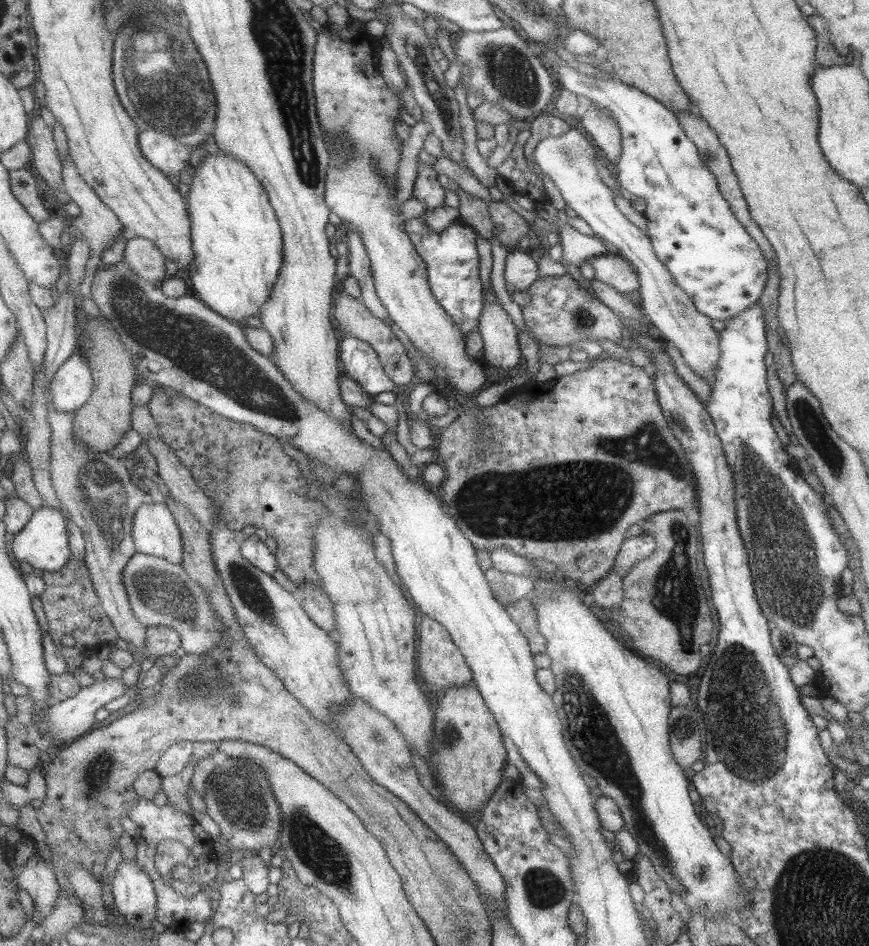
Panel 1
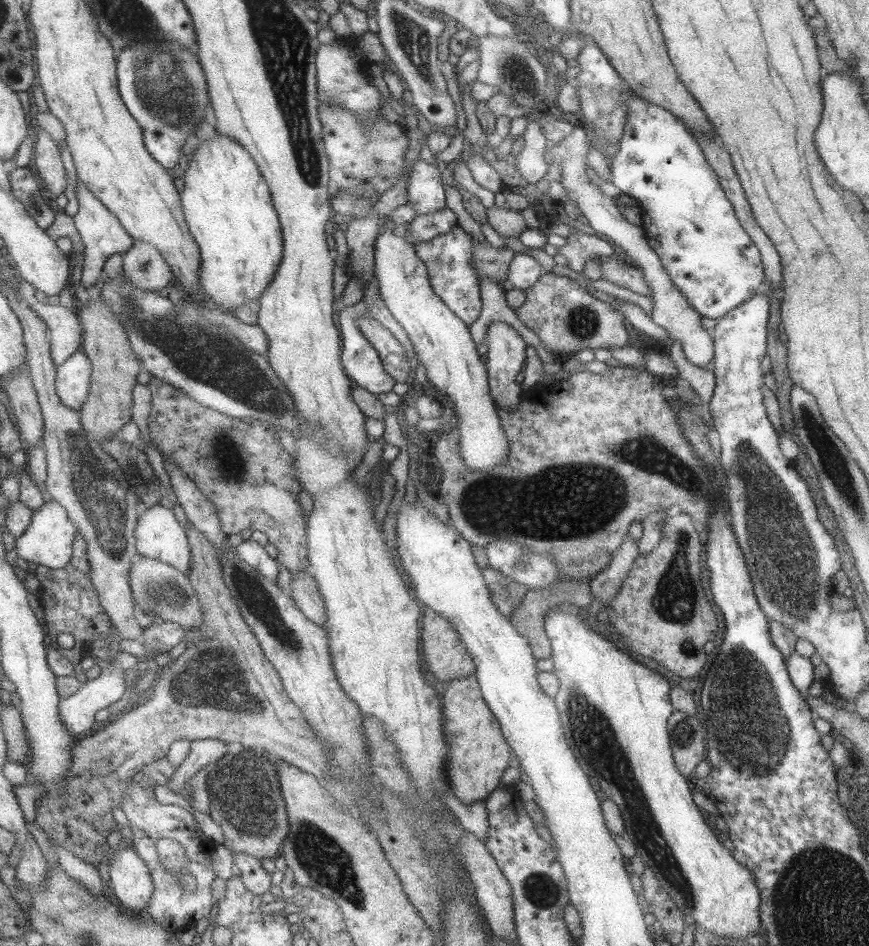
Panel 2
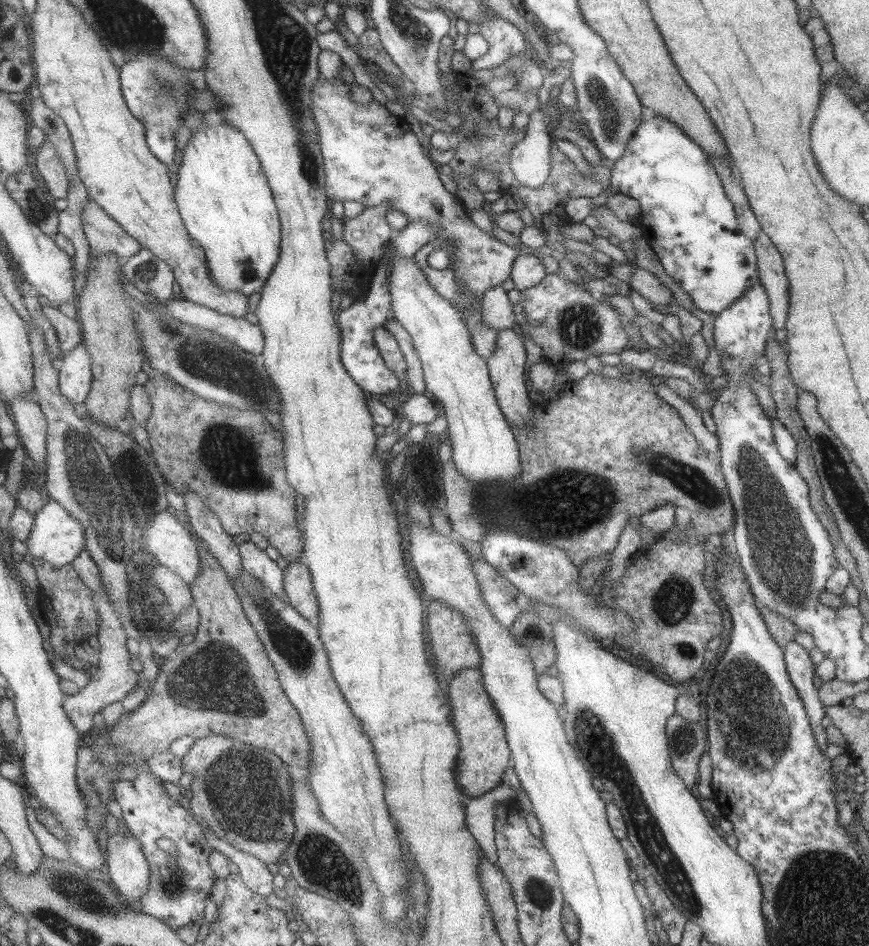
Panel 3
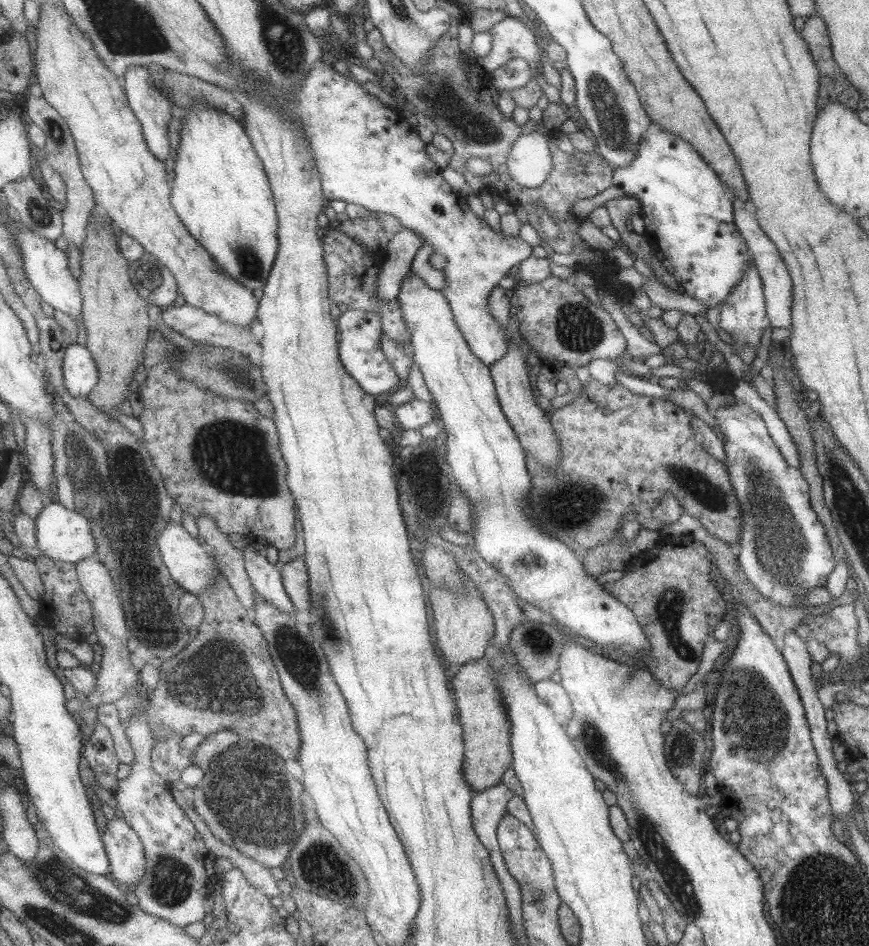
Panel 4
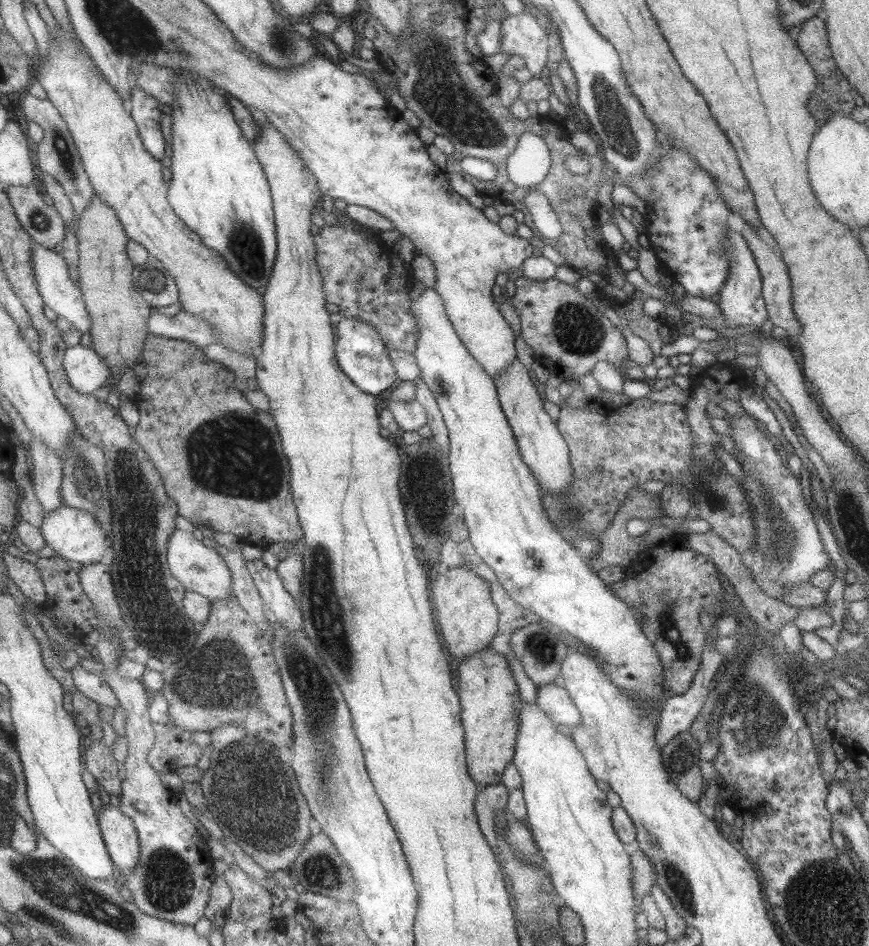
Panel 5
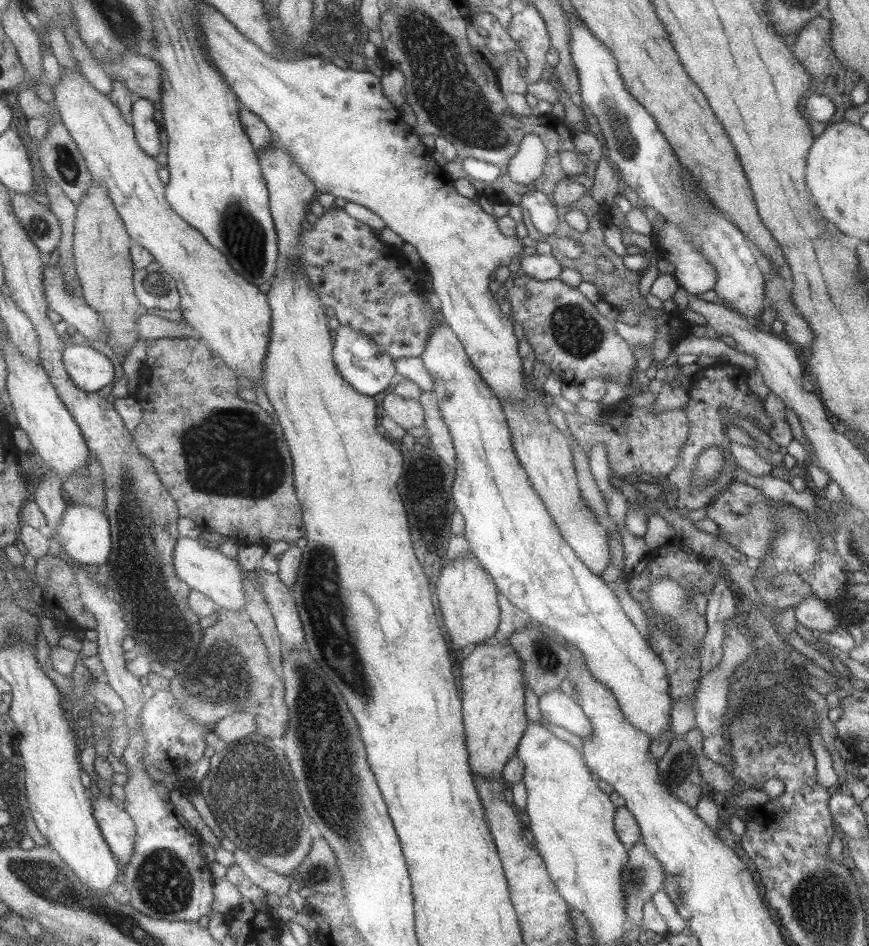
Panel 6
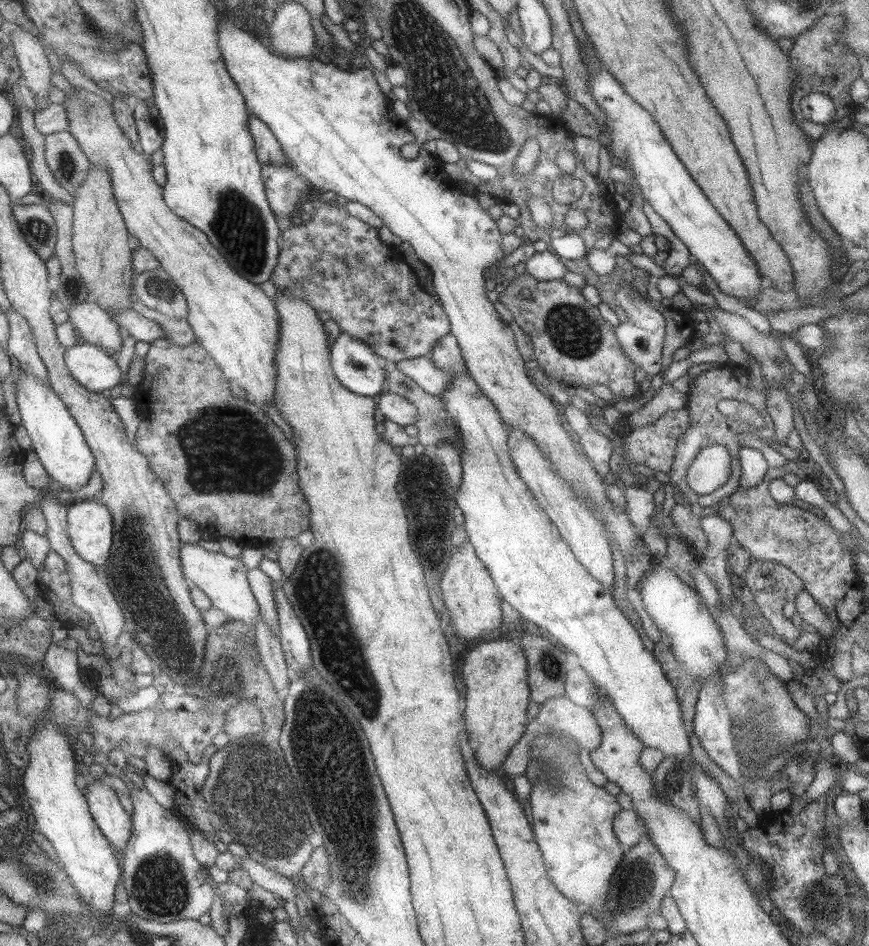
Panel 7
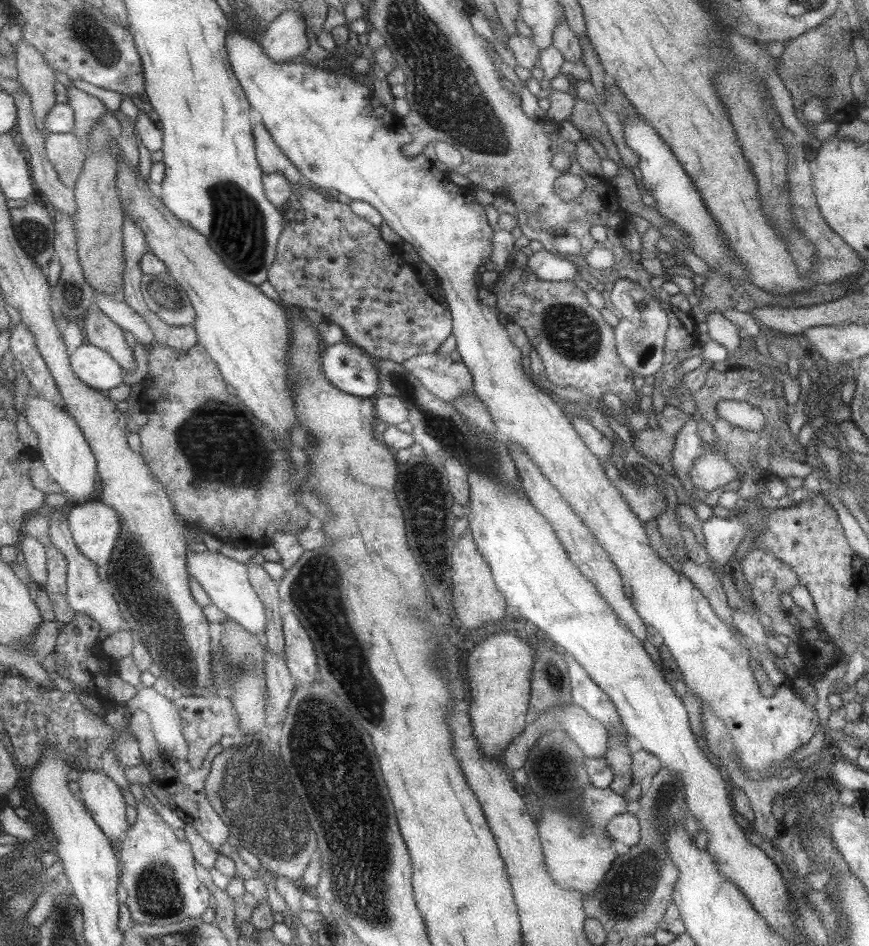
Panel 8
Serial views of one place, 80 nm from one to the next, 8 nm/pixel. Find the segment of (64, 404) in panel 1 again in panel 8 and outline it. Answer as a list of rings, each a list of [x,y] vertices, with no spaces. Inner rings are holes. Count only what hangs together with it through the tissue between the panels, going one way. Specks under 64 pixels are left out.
[[[90,343],[79,346],[71,354],[71,366],[91,388],[104,392],[121,384],[124,375],[118,362],[109,353]]]

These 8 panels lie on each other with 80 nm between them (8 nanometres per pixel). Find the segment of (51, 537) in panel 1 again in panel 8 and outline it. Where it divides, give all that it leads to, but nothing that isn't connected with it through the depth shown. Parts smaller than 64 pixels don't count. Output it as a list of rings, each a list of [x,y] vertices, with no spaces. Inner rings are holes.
[[[99,499],[89,500],[72,508],[68,521],[81,552],[100,567],[107,564],[121,532],[118,513]]]

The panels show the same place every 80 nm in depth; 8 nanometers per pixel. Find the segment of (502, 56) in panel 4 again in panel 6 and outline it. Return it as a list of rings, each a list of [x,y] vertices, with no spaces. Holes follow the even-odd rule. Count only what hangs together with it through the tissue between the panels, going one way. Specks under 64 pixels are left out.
[[[524,6],[523,11],[511,16],[506,28],[527,60],[525,69],[531,83],[545,77],[546,54],[551,48],[545,23],[536,10],[533,6]]]

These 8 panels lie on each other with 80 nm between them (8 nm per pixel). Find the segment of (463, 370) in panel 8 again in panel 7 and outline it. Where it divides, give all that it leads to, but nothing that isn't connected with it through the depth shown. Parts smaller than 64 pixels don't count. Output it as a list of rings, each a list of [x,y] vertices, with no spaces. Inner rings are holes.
[[[428,356],[399,360],[394,366],[412,378],[427,394],[439,397],[440,392],[450,383],[450,374],[439,370],[429,361]]]

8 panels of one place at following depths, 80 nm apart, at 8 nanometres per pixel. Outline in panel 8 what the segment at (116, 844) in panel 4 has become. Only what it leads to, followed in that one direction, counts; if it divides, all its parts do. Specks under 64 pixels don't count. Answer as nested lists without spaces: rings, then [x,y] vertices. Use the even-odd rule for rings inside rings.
[[[80,765],[78,770],[81,773],[78,779],[81,797],[86,807],[107,837],[119,838],[130,829],[120,788],[100,769],[83,770],[83,765]]]

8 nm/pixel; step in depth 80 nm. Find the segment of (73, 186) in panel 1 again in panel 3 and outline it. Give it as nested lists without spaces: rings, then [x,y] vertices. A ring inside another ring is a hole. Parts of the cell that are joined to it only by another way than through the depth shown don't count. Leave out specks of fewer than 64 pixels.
[[[93,199],[83,210],[83,225],[91,245],[91,255],[111,253],[123,261],[141,248],[139,242],[128,236]]]

